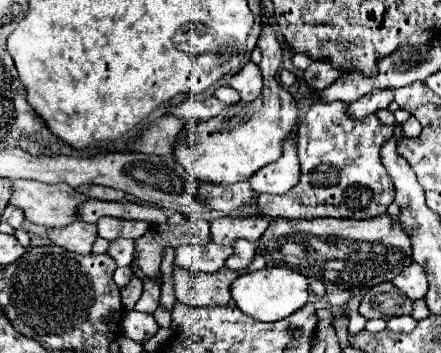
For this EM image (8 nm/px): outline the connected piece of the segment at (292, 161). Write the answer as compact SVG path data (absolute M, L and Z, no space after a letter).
M292 137L284 139L284 155L280 161L274 161L272 165L266 165L260 169L260 173L254 173L250 177L252 189L256 193L274 193L282 195L288 193L300 179L300 163L296 155L296 143Z

